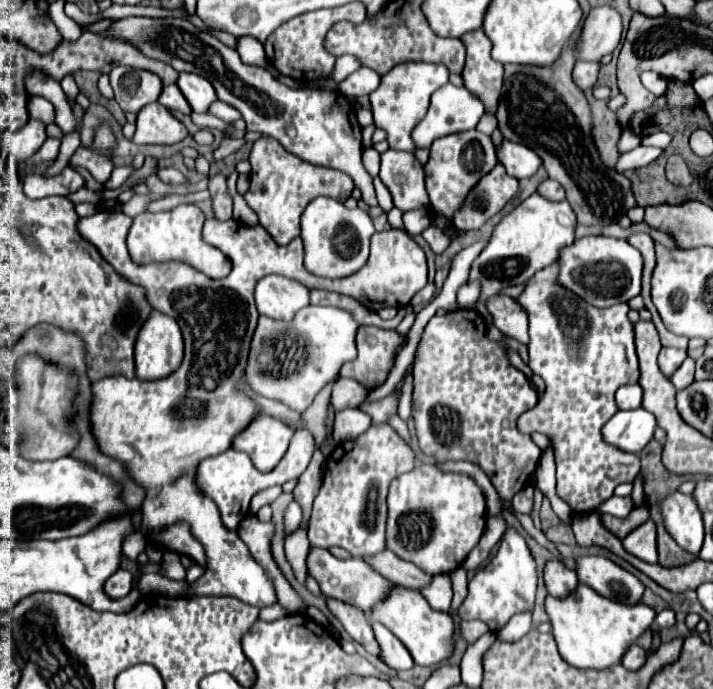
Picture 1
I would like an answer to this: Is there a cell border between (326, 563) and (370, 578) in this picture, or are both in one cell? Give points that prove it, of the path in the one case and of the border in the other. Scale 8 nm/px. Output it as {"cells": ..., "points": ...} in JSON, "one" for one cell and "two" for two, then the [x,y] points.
{"cells":"one","points":[[349,580]]}

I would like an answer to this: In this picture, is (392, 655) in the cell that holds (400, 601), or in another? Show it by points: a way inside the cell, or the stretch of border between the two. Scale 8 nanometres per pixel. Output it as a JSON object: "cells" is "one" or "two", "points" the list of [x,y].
{"cells":"two","points":[[371,622],[380,622],[389,628],[390,631],[393,631],[393,634],[403,642],[411,653],[414,665]]}

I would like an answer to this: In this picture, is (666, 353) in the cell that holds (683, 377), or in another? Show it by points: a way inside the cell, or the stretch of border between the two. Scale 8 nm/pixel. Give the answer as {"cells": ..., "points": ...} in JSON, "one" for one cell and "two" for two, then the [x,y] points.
{"cells":"two","points":[[671,378],[672,375],[677,371],[677,368],[679,368],[679,366],[681,366],[681,364],[685,361],[685,358],[688,357]]}

